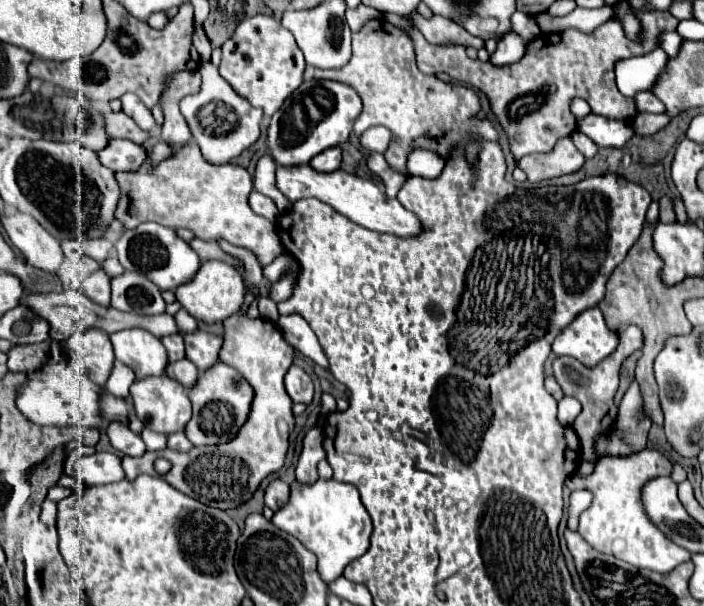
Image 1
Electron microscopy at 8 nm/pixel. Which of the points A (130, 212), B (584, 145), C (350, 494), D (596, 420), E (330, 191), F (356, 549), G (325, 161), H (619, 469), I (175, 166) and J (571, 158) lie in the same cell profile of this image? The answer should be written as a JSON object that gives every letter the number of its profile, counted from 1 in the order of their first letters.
{"A":1,"B":2,"C":3,"D":4,"E":5,"F":3,"G":6,"H":7,"I":1,"J":8}

